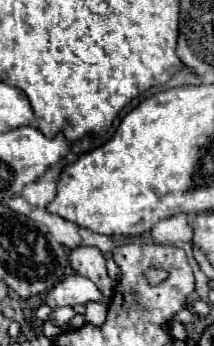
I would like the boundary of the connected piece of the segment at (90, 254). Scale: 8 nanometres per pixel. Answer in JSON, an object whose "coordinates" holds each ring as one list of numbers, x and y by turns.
{"coordinates":[[97,247,73,249,69,255,69,265,77,275,91,279,97,285,97,289,101,293,105,293,105,297,113,295,115,283,109,279,107,267,105,267,105,257,101,255,101,251]]}

